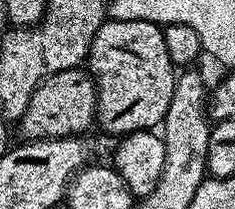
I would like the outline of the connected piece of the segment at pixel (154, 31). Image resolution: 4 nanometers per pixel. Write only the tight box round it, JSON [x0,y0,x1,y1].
[87,19,175,135]

